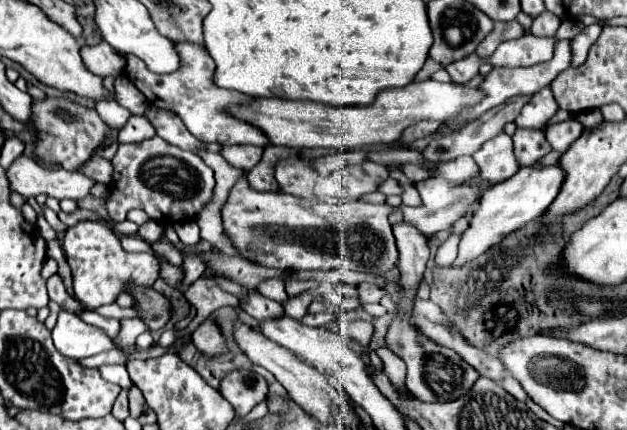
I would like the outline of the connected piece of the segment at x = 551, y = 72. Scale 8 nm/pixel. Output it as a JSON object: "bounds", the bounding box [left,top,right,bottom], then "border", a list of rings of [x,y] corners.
{"bounds":[448,39,572,123],"border":[[[562,39],[562,41],[556,43],[554,57],[552,57],[550,61],[546,61],[546,63],[538,63],[538,65],[534,65],[534,67],[514,67],[514,69],[510,69],[510,67],[494,67],[494,69],[486,75],[486,81],[480,85],[480,89],[486,91],[484,101],[480,101],[480,105],[476,105],[476,107],[468,109],[468,113],[464,113],[464,117],[456,117],[456,121],[448,121],[448,123],[466,123],[466,121],[472,121],[472,119],[480,117],[484,111],[488,111],[488,109],[492,109],[492,107],[504,103],[506,99],[510,99],[510,97],[514,97],[514,95],[532,95],[532,93],[540,91],[544,85],[550,85],[552,79],[554,79],[560,71],[568,69],[570,65],[572,65],[570,39]]]}

